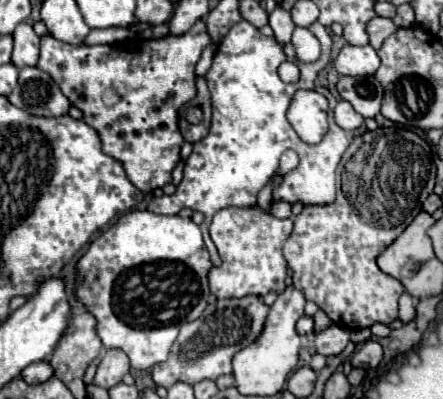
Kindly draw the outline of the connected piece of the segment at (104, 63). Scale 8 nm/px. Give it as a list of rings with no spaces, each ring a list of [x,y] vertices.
[[[198,20],[182,36],[164,36],[160,40],[130,40],[106,46],[72,46],[56,40],[54,36],[42,36],[38,68],[48,72],[68,100],[84,112],[84,122],[92,126],[102,140],[104,152],[120,160],[126,168],[130,182],[144,194],[162,188],[172,182],[172,170],[180,160],[180,146],[184,142],[178,130],[178,110],[196,96],[194,66],[202,50],[210,44],[206,24]]]

